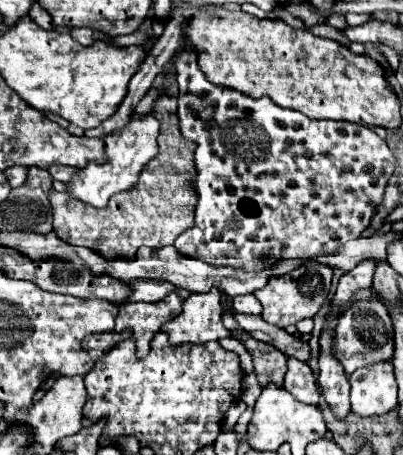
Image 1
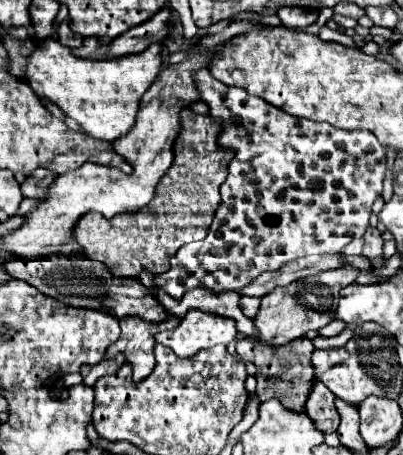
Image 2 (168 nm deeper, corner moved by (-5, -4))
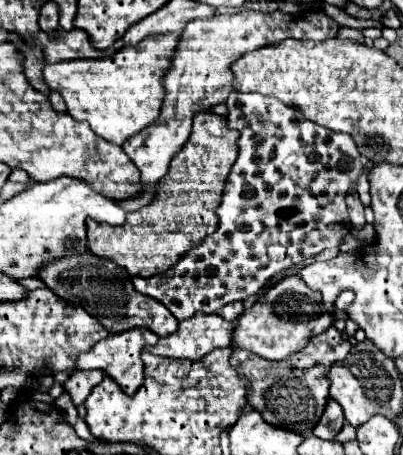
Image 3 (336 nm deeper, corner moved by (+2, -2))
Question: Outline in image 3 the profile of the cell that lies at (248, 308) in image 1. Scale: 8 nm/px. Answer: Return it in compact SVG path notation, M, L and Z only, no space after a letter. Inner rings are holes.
M234 301L234 303L226 305L224 309L220 309L220 315L222 315L222 317L226 317L226 319L230 319L230 321L234 321L234 319L238 319L238 317L240 317L240 313L242 313L242 311L244 311L242 303L240 303L240 301Z

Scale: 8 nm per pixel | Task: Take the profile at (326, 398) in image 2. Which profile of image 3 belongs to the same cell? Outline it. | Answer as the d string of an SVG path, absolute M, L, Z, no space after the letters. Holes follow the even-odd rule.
M328 399L320 421L312 429L312 435L320 439L334 439L334 435L342 429L342 425L344 425L344 413L340 411L340 405L334 399Z

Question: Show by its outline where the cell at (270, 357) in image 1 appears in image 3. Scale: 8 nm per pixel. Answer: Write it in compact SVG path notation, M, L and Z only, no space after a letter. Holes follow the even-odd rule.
M330 327L326 333L316 335L308 341L308 345L300 351L296 351L292 357L282 361L268 361L260 359L258 355L252 355L244 349L232 351L232 367L246 375L250 379L248 389L248 403L262 413L264 421L276 427L294 429L298 433L306 433L318 423L322 411L324 411L324 399L328 399L328 367L334 361L340 361L350 351L350 341L346 341L338 329Z

